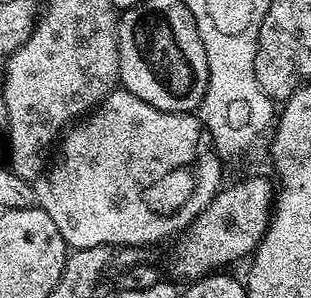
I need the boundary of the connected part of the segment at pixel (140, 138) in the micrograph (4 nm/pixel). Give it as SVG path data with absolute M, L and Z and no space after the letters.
M120 86L114 88L92 112L64 129L59 140L60 144L61 153L58 154L57 161L50 168L48 165L47 171L36 181L35 196L39 201L39 207L47 214L51 214L51 222L55 222L55 226L59 226L59 234L63 234L65 243L70 249L90 248L91 246L135 247L157 244L161 239L165 240L168 236L175 235L176 232L184 233L223 188L223 182L221 182L222 157L213 147L211 134L205 128L200 115L187 112L161 112L155 106L143 102L143 98L135 98L135 94L131 94Z

